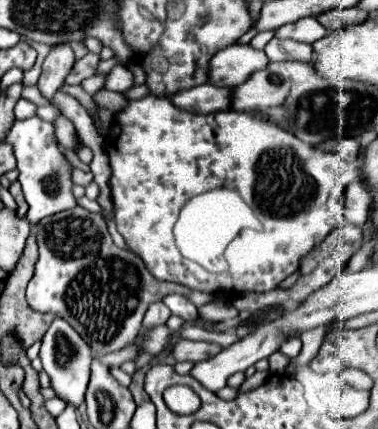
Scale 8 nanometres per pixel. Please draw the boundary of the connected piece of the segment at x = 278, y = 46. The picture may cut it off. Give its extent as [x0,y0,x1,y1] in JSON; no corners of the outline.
[263,38,313,62]

